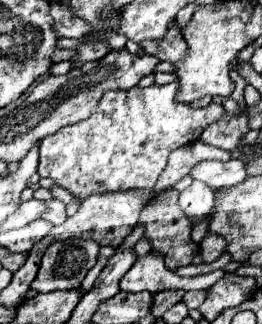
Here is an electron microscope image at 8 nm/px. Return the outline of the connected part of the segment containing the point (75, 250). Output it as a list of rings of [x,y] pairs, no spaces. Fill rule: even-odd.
[[[66,239],[52,243],[44,257],[32,289],[40,293],[80,287],[86,273],[94,267],[100,245],[96,241]]]

